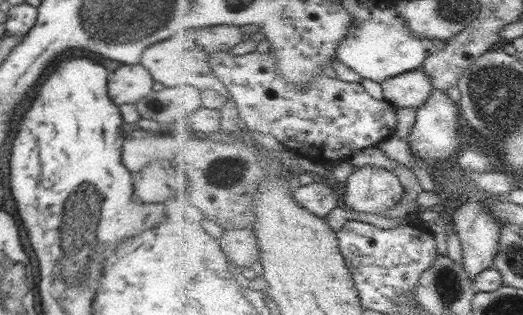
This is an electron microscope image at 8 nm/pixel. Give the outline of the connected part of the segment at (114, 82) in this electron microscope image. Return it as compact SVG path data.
M142 64L122 65L114 71L114 75L107 74L108 95L117 106L135 104L157 87Z

